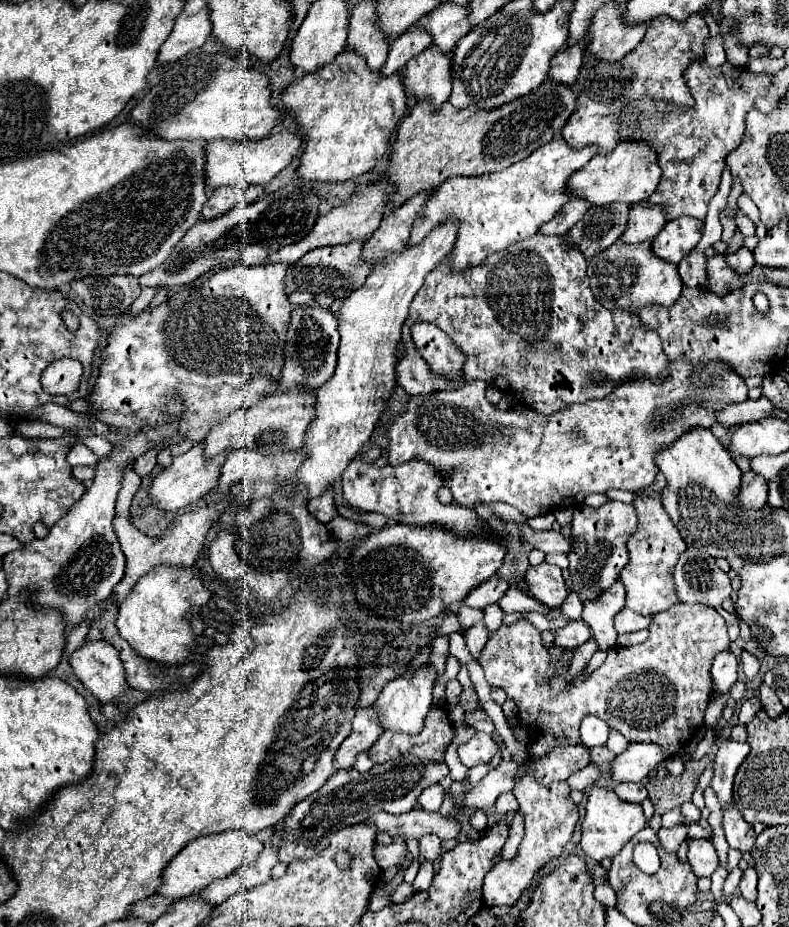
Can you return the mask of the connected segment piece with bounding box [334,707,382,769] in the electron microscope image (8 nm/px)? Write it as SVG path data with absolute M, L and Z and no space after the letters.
M372 707L360 709L352 721L352 733L342 741L336 753L336 759L334 759L336 767L350 769L356 763L358 753L370 749L380 737L380 733L382 733L382 727L378 727L378 713Z

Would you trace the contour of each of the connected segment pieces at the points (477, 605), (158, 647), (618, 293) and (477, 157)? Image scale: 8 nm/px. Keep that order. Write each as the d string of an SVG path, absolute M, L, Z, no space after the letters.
M494 575L486 583L474 587L474 591L470 591L470 595L464 599L464 605L472 607L472 609L484 609L490 603L498 603L504 597L504 593L508 591L508 587L510 587L510 583L504 577Z
M160 565L158 569L150 569L134 585L130 595L120 603L116 627L120 631L120 637L126 639L138 655L162 665L182 665L190 661L192 645L198 645L196 635L186 617L192 615L192 607L202 607L210 599L212 591L204 587L200 579L200 569L196 565Z
M622 239L614 241L606 251L588 259L588 275L590 275L590 289L594 297L606 309L626 309L626 311L640 311L652 303L670 307L676 303L678 295L682 293L682 279L678 275L676 263L664 263L658 259L654 251L650 251L652 241L642 243L622 243Z
M546 79L538 91L514 99L514 103L504 103L502 107L496 107L496 111L482 111L478 107L458 109L450 101L438 111L430 111L430 103L416 103L412 113L398 127L394 151L390 155L386 177L398 185L398 193L390 197L392 207L400 207L420 191L438 187L448 177L474 177L502 171L526 159L562 131L574 109L576 95L572 93L572 87L550 83L550 79Z

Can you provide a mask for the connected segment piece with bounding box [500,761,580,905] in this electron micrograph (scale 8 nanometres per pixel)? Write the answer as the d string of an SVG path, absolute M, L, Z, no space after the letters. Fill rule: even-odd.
M528 761L526 775L516 783L514 795L520 803L520 813L524 815L524 839L518 847L514 859L504 859L502 863L502 905L512 905L520 893L530 885L536 871L548 861L560 857L562 847L570 841L572 831L578 823L578 805L570 799L570 787L566 781L542 785L532 777L534 761Z

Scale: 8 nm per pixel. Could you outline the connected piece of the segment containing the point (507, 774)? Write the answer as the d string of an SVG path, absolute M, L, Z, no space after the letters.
M492 733L492 739L496 743L500 743L502 747L502 761L496 769L488 771L486 777L472 789L466 793L466 801L464 801L464 809L472 807L472 809L488 809L494 807L498 795L512 791L514 783L516 783L516 775L518 775L518 763L512 759L512 753L504 747L504 741L500 739L498 733Z

